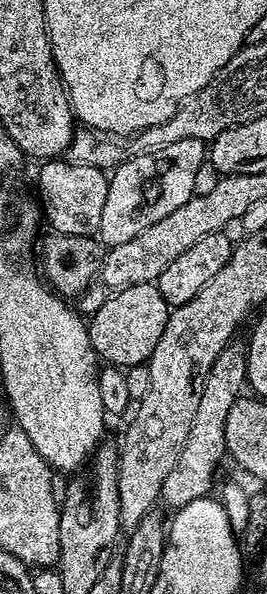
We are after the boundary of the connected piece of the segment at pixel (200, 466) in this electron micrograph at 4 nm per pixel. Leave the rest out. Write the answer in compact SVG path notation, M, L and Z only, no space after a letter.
M232 342L217 356L216 362L210 367L209 374L202 386L200 405L197 406L196 417L189 428L189 436L181 457L173 472L165 478L160 499L171 510L184 508L189 502L204 499L210 492L213 474L226 455L225 426L227 416L234 400L242 395L247 380L246 347L239 342Z

